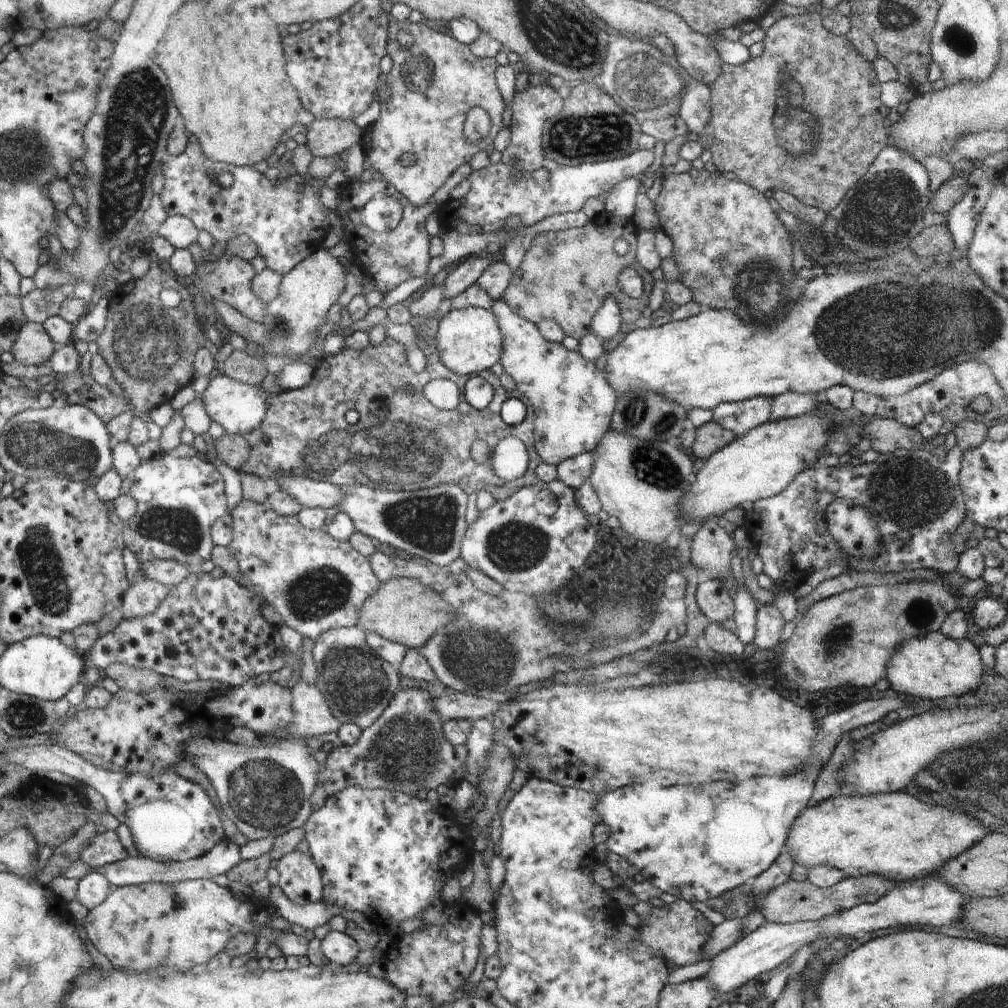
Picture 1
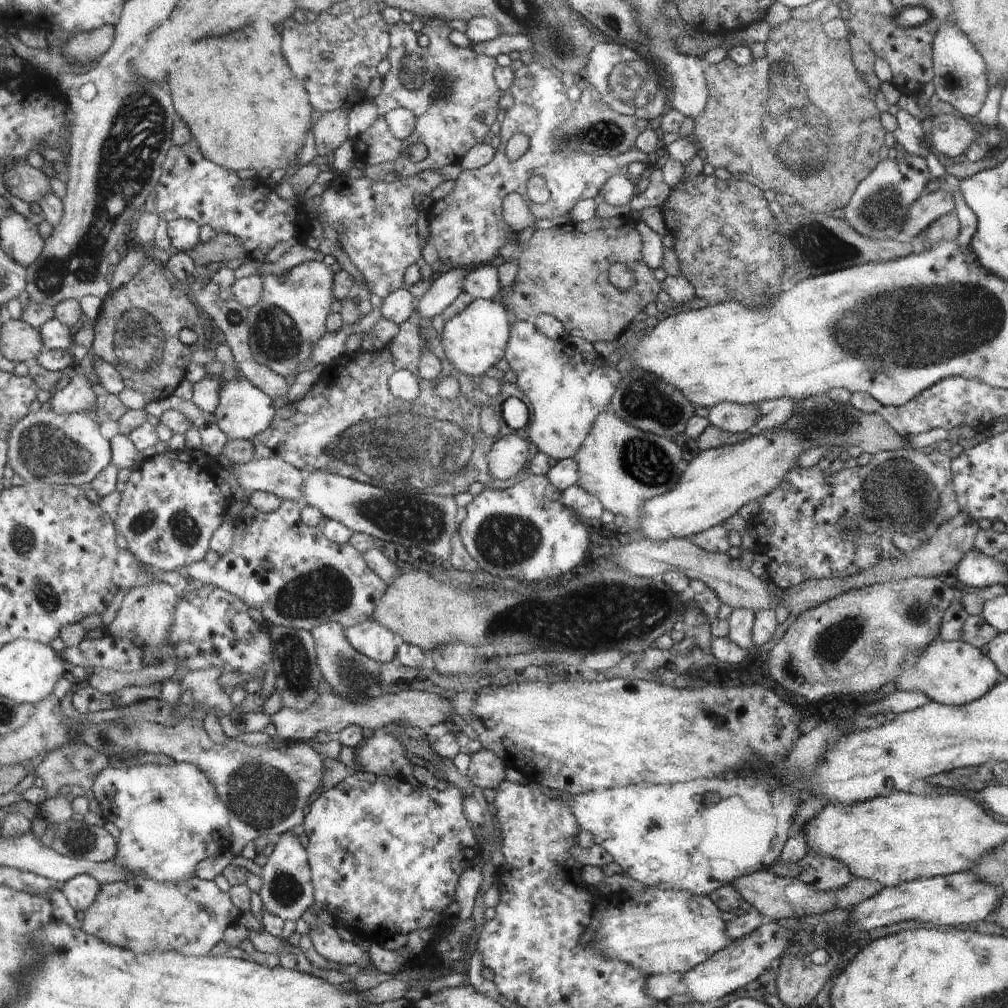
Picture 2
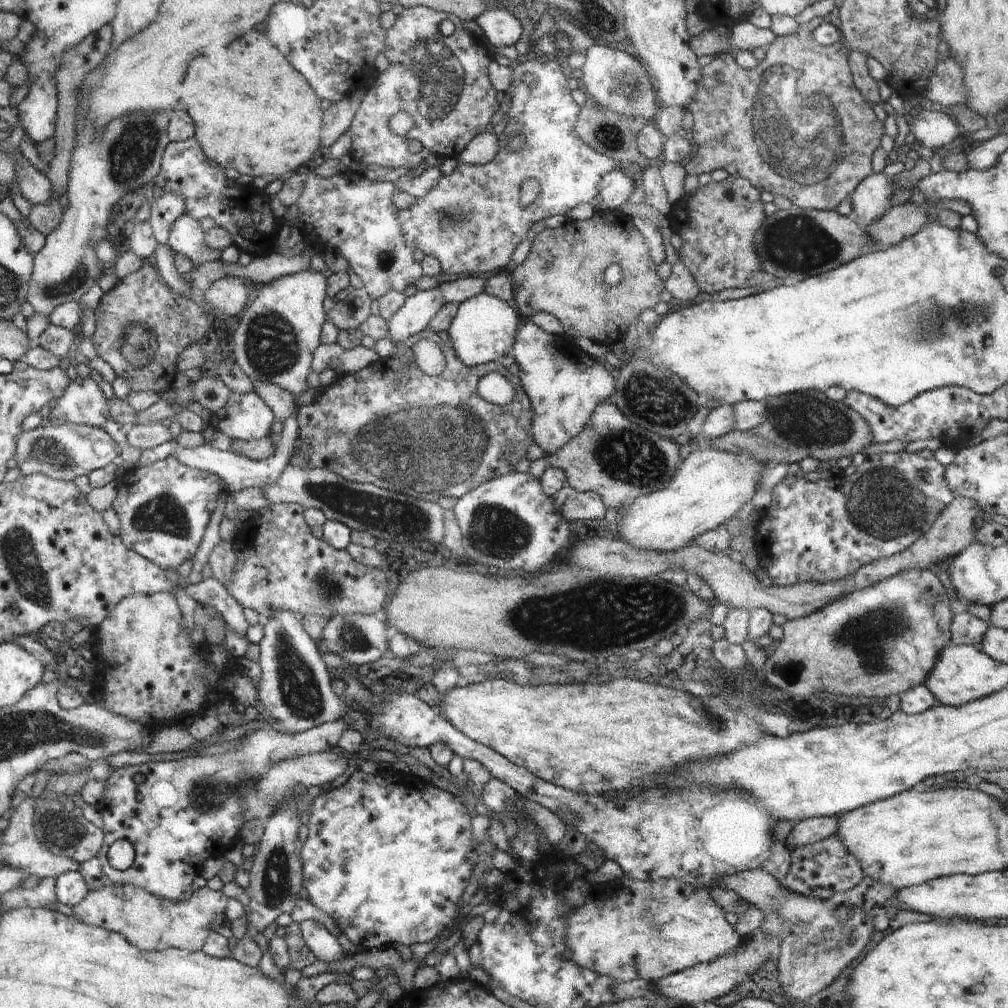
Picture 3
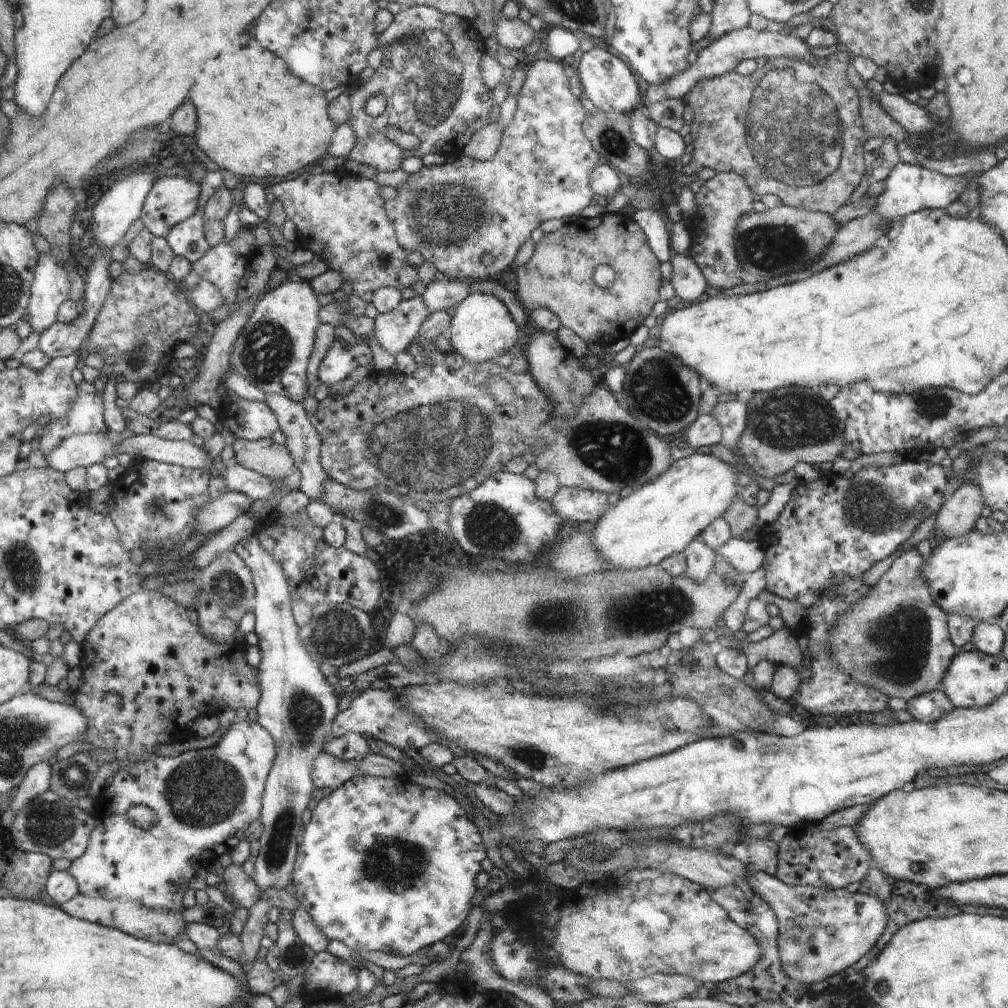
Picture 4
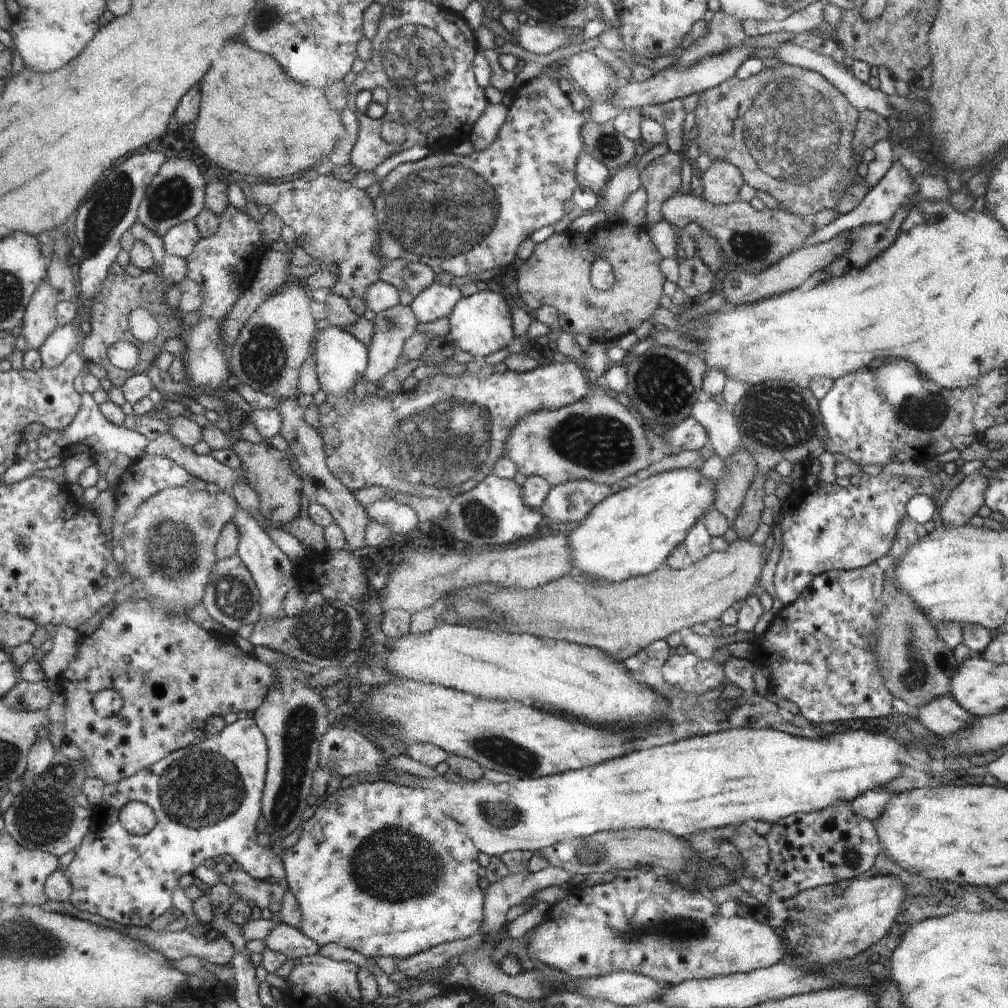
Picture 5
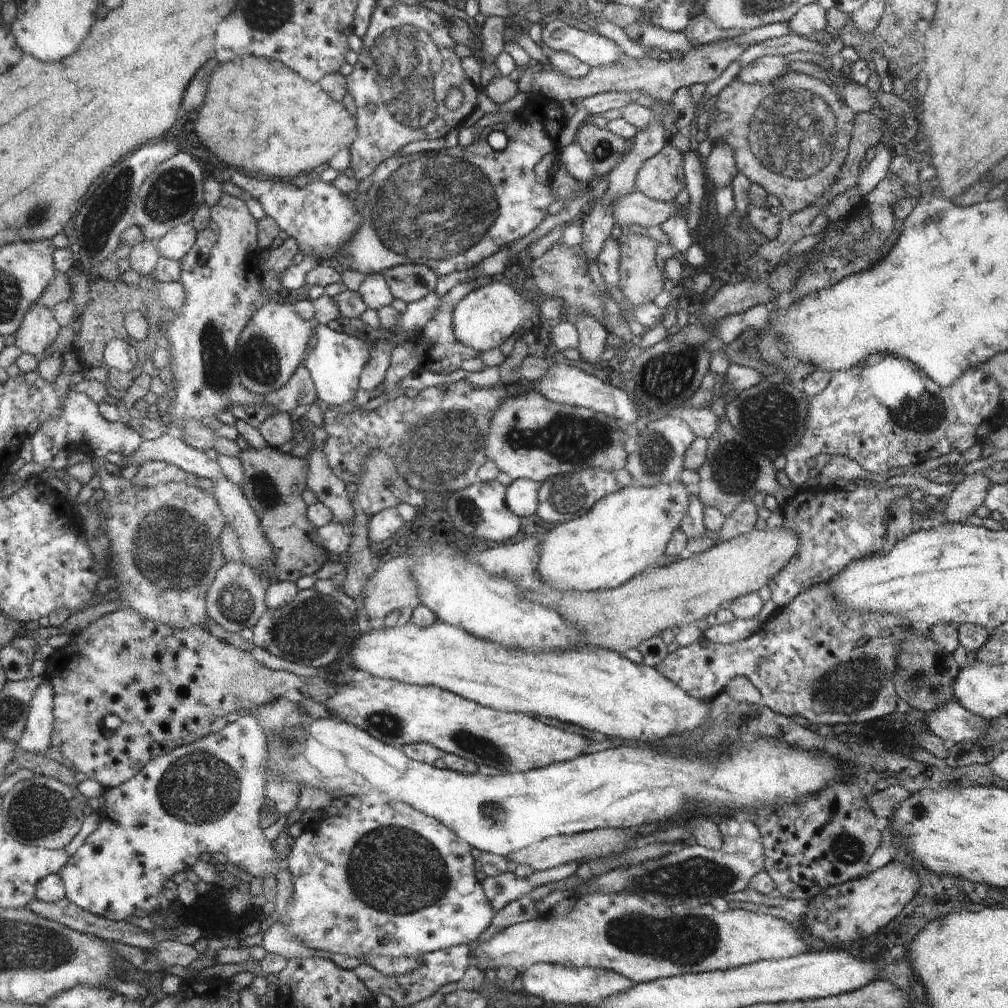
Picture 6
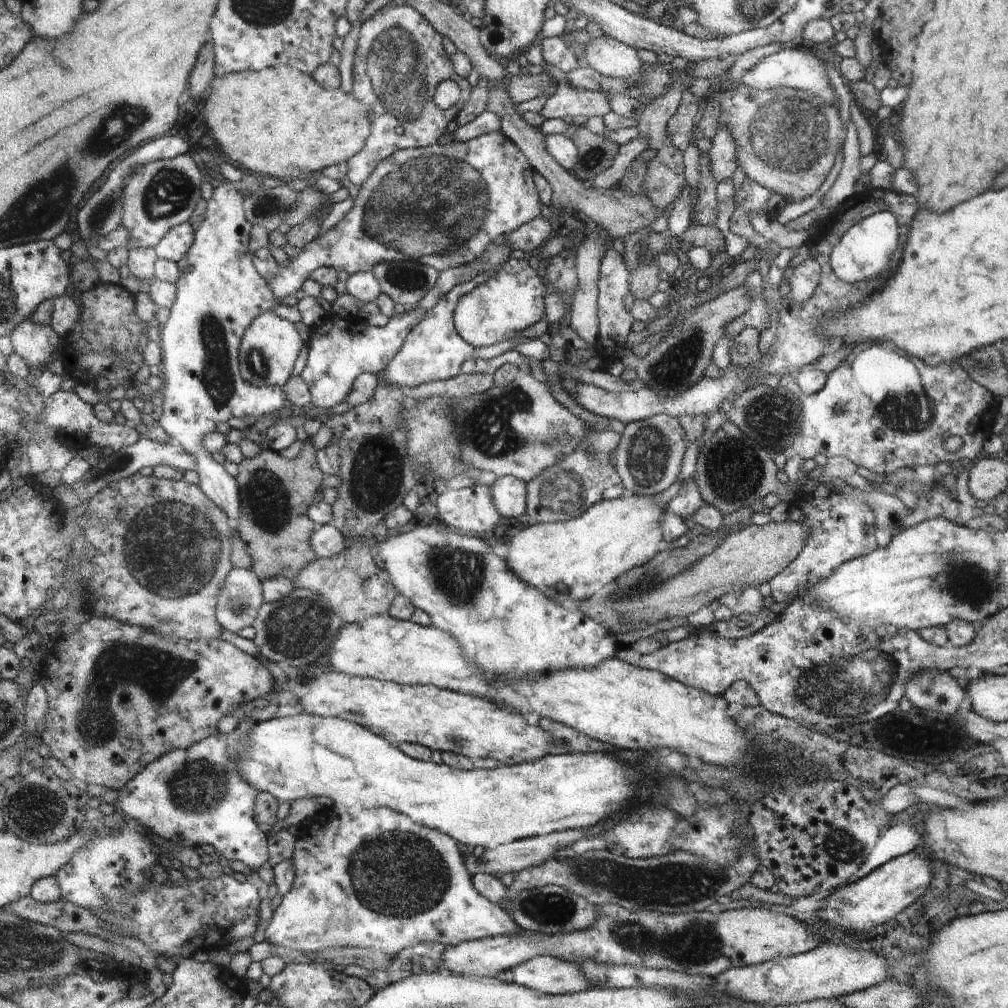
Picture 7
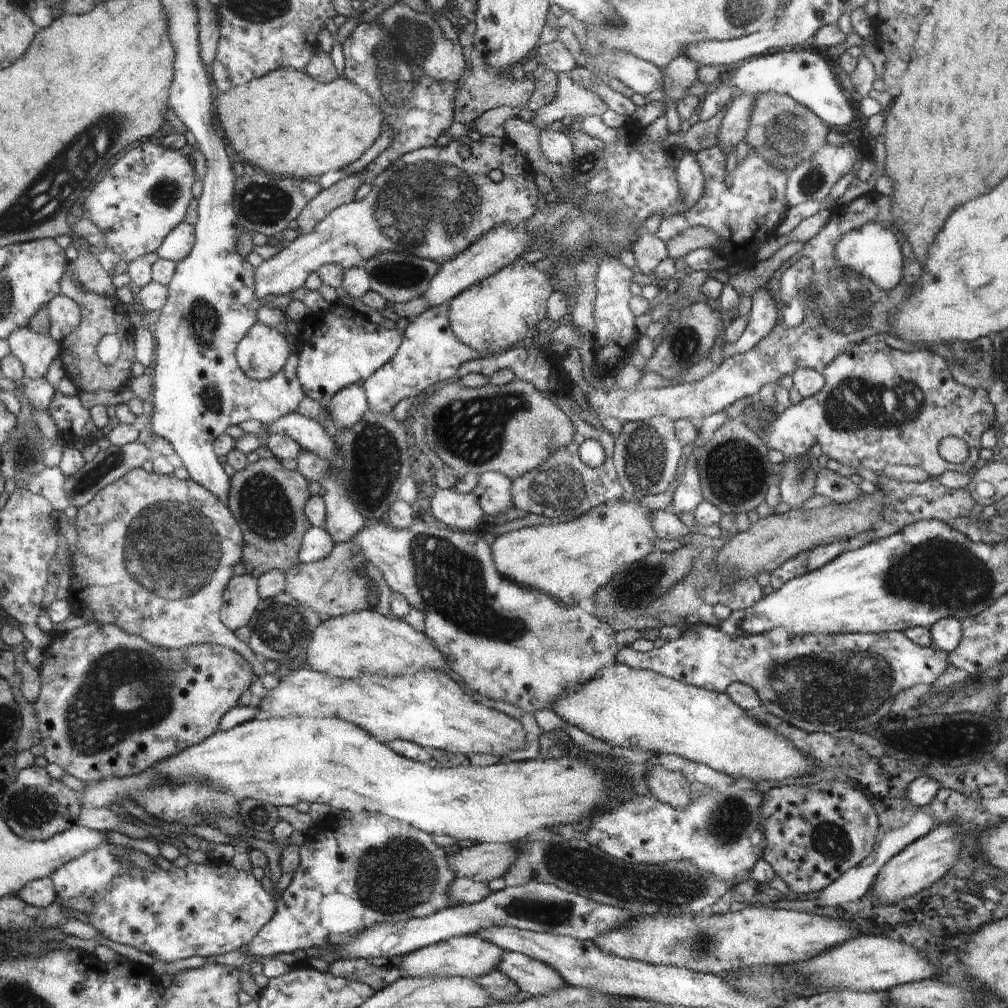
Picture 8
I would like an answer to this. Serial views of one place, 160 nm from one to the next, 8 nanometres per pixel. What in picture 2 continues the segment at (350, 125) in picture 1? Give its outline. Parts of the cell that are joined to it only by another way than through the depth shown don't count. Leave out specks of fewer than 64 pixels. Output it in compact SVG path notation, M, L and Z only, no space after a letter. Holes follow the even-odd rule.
M339 108L316 117L314 134L318 155L335 152L349 138L348 113L349 110Z

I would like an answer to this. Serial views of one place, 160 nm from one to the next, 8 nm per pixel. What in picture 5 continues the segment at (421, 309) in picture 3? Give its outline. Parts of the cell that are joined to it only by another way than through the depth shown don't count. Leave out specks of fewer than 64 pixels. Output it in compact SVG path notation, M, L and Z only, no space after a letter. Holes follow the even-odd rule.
M400 302L392 308L376 313L374 323L374 334L371 343L368 345L369 362L365 368L366 382L380 382L390 370L394 370L400 363L399 359L403 354L403 346L407 338L410 338L418 326L417 316L413 313L410 305L404 306Z

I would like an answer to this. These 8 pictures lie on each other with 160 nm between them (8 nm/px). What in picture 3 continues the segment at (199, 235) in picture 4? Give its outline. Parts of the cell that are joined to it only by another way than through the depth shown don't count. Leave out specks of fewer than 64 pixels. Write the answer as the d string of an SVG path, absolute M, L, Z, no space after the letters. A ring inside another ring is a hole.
M182 214L172 224L168 245L176 252L187 256L195 265L220 259L221 252L208 246L206 232L201 223L189 214Z

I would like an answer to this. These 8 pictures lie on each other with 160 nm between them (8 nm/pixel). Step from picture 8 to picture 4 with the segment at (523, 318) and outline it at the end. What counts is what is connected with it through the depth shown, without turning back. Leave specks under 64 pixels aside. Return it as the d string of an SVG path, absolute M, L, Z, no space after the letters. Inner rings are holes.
M473 293L451 311L451 323L446 334L461 359L483 363L494 361L518 342L518 325L512 322L510 311L495 296Z

